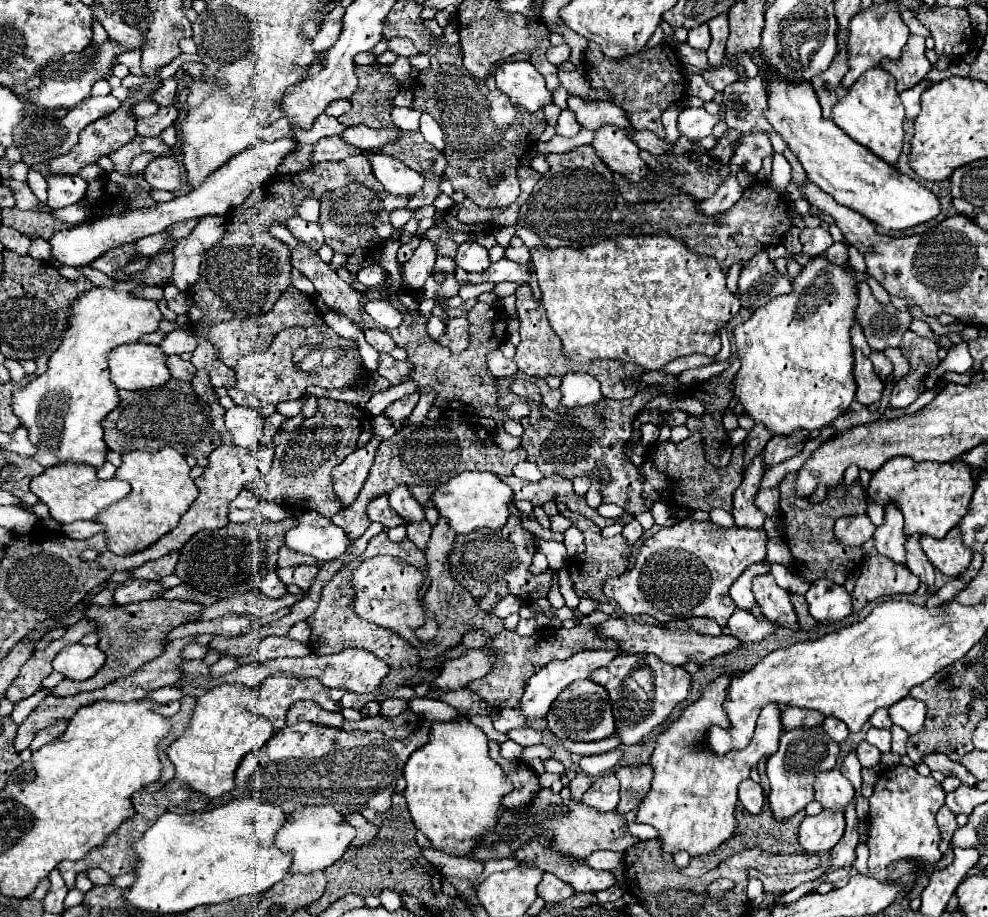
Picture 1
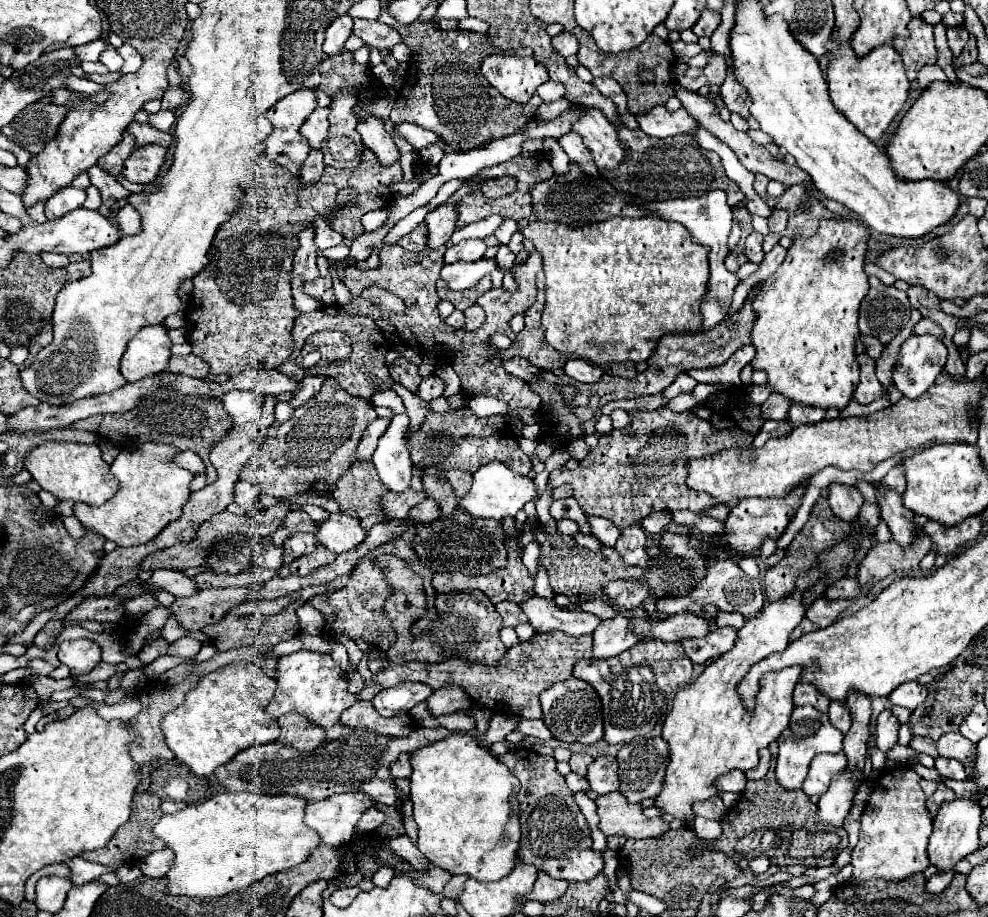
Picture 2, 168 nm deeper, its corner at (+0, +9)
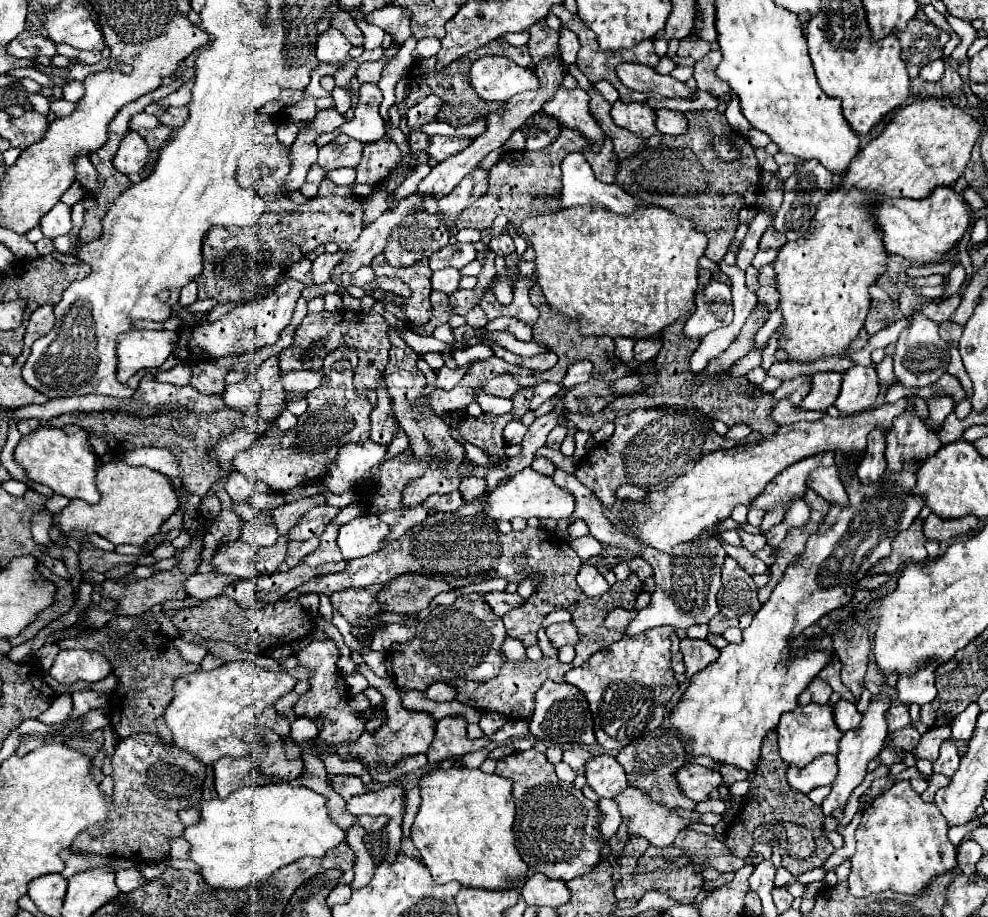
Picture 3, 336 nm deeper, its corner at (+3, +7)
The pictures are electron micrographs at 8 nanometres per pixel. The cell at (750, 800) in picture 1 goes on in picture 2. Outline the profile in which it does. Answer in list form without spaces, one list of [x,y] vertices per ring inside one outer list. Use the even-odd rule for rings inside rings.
[[[729,771],[725,775],[721,775],[721,779],[717,779],[715,787],[717,787],[717,793],[723,795],[723,793],[743,793],[745,791],[745,783],[747,783],[747,777],[741,773],[741,771]]]

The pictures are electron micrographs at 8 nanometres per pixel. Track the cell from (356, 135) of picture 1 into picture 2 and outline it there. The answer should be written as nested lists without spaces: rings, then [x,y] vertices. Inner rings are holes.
[[[399,123],[399,125],[395,125],[395,133],[399,137],[405,137],[405,141],[409,141],[417,149],[429,147],[429,145],[437,145],[441,141],[441,137],[435,135],[433,131],[427,131],[423,127],[419,127],[419,125],[413,125],[413,123]]]

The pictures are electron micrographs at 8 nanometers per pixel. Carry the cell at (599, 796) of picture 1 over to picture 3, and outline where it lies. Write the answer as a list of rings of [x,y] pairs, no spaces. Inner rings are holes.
[[[612,755],[592,757],[586,763],[586,779],[598,797],[608,797],[608,799],[614,799],[620,791],[628,787],[624,769]]]

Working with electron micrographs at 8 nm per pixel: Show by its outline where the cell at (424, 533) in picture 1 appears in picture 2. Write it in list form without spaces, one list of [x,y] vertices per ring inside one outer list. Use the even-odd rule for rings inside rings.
[[[429,497],[409,511],[409,517],[413,517],[415,523],[429,523],[429,521],[435,521],[439,515],[441,515],[441,511],[437,507],[437,501],[433,501]]]

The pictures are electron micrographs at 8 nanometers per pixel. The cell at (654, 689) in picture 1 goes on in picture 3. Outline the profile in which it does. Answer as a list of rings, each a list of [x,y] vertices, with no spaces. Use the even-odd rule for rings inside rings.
[[[674,627],[648,629],[638,637],[622,637],[618,643],[594,653],[582,667],[566,673],[566,683],[576,685],[588,699],[596,741],[608,751],[620,751],[630,741],[662,725],[666,703],[678,691],[670,665],[670,635]]]

